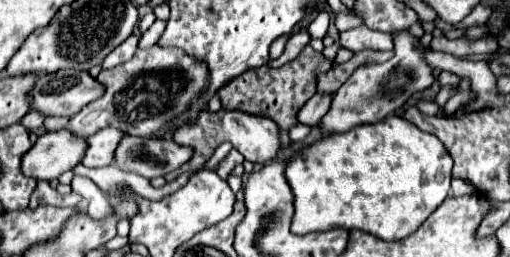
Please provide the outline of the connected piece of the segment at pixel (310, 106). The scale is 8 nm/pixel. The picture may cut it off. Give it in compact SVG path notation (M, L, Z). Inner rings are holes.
M314 95L298 113L298 123L308 125L308 127L316 127L320 123L320 119L326 115L326 109L330 105L330 97L332 95Z

